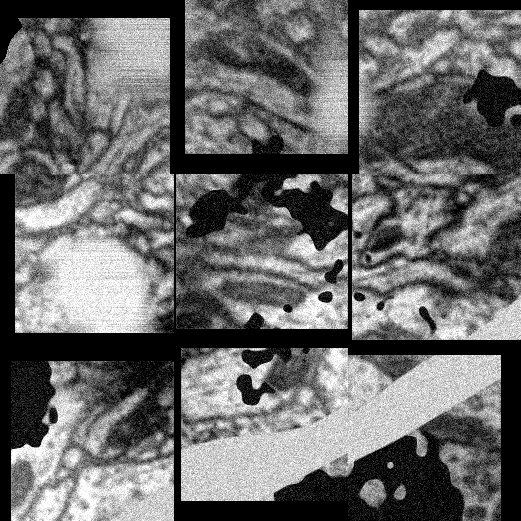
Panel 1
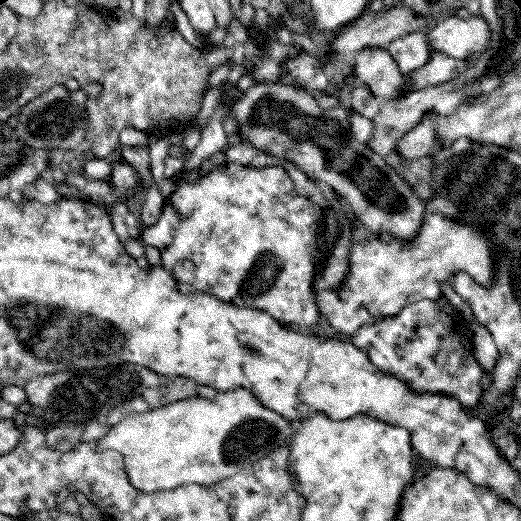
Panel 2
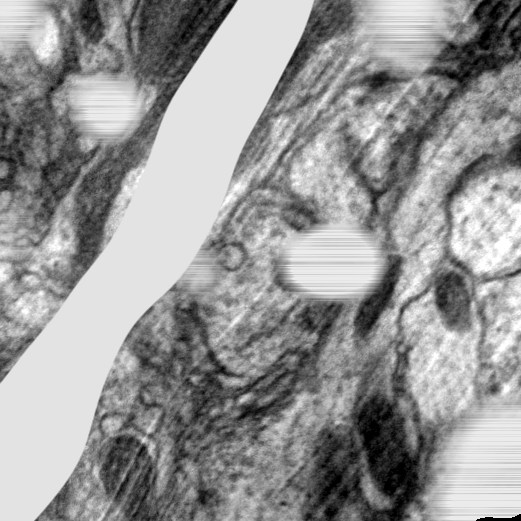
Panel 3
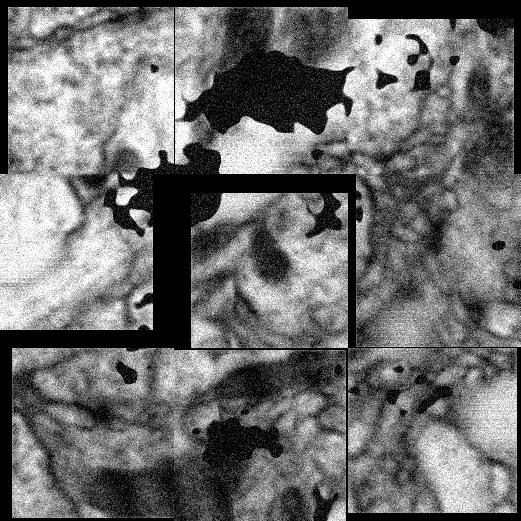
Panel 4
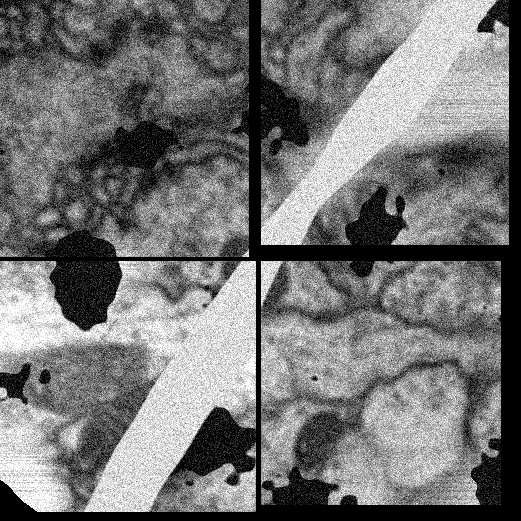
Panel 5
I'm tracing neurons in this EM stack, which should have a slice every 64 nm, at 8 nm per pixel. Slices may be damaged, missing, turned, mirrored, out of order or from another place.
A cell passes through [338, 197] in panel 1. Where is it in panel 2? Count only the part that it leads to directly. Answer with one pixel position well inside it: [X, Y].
[382, 279]

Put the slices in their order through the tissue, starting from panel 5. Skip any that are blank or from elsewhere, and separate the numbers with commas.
5, 2, 4, 3, 1

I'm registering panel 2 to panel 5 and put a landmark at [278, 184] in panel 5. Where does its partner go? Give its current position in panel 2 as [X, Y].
[317, 226]

